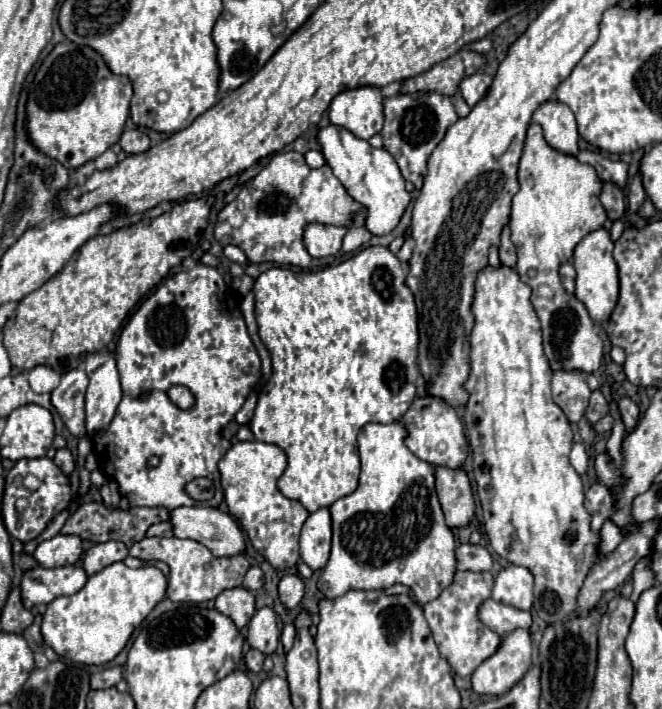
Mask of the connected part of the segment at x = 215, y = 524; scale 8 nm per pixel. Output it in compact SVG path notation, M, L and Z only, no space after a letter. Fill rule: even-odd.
M180 506L180 508L172 510L170 522L174 526L174 536L196 540L196 542L204 544L218 558L236 556L236 554L246 552L244 532L240 530L240 526L236 524L236 520L230 514L226 514L218 508L208 508L208 506L190 506L190 508L186 508L186 506Z

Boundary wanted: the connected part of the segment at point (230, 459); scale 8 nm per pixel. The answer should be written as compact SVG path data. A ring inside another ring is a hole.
M236 442L224 454L218 464L224 488L224 500L230 508L230 514L238 520L242 530L246 532L250 544L274 566L280 570L292 568L300 554L298 554L298 540L300 530L310 512L302 508L300 502L286 498L276 482L286 470L286 454L276 444L266 442Z

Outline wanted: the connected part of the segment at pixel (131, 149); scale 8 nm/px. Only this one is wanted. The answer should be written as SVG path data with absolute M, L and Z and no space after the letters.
M138 128L126 130L120 136L120 146L126 154L140 154L140 152L146 152L150 148L150 138L146 132L142 132Z

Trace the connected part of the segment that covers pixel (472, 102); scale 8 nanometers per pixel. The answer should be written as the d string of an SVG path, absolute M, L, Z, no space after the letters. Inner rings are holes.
M478 72L478 74L472 74L460 82L460 94L466 100L466 104L470 108L474 108L486 96L490 86L492 86L492 76Z

